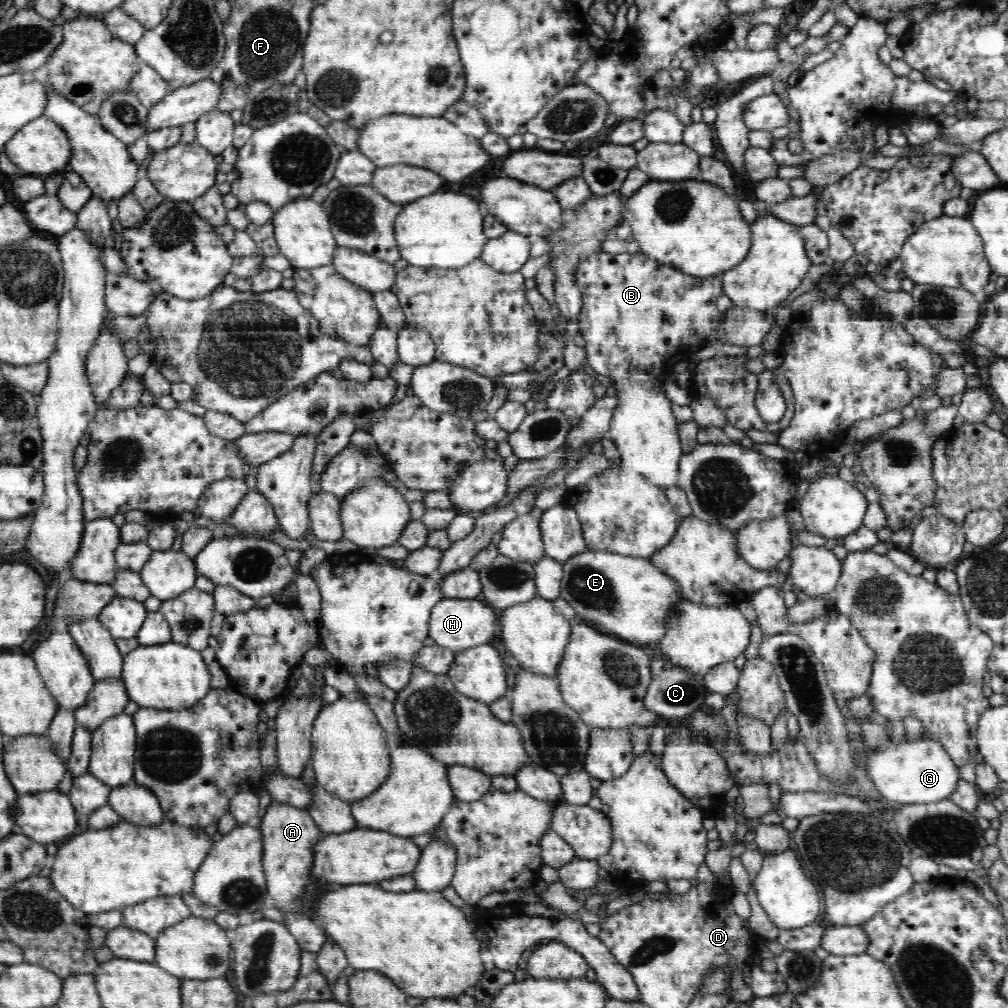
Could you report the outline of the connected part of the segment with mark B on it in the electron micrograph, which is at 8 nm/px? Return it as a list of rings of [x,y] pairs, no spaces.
[[[602,250],[587,257],[586,260],[579,261],[578,266],[574,271],[574,280],[579,291],[582,293],[583,308],[580,318],[577,319],[579,332],[582,338],[586,340],[584,346],[586,351],[586,362],[588,366],[597,372],[604,374],[612,379],[614,387],[618,390],[618,407],[614,412],[613,420],[610,424],[608,438],[618,447],[618,453],[621,457],[619,466],[622,470],[632,471],[637,476],[642,475],[647,482],[660,486],[666,489],[670,486],[677,485],[679,479],[680,460],[683,456],[682,445],[679,441],[677,419],[672,411],[672,402],[665,396],[663,383],[667,379],[671,368],[682,360],[688,360],[691,355],[694,355],[700,349],[704,348],[709,343],[710,332],[714,332],[718,328],[718,323],[722,320],[723,313],[716,307],[716,300],[723,294],[723,281],[720,280],[722,275],[717,275],[716,278],[698,279],[695,276],[684,274],[673,267],[668,267],[666,264],[659,263],[657,260],[651,259],[643,252],[634,252],[626,254],[610,254]]]

